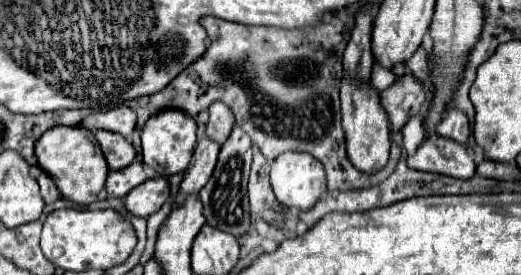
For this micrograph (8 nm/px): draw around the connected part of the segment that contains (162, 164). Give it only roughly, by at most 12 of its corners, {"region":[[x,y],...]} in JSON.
{"region":[[166,109],[142,127],[144,163],[164,177],[188,169],[196,123]]}

